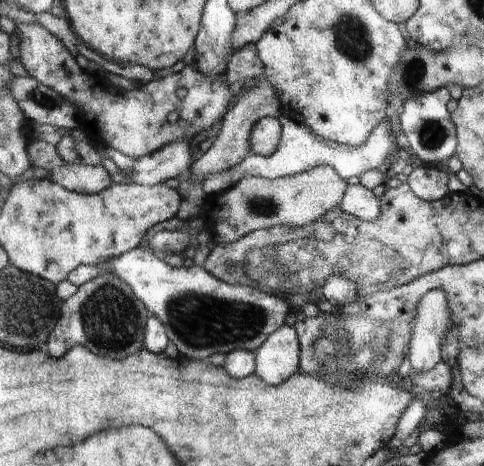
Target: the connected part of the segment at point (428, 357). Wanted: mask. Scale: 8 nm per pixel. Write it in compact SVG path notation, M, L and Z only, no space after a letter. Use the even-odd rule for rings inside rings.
M440 289L428 291L412 322L408 360L414 372L430 370L442 362L443 342L452 327L451 307L446 293Z

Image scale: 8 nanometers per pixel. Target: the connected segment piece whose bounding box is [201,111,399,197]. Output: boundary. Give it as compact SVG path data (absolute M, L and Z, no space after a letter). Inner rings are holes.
M390 111L386 116L386 120L374 128L366 143L360 147L349 147L348 145L328 140L321 137L319 133L316 133L308 125L297 123L288 117L283 117L281 114L277 119L281 123L281 135L274 154L263 157L248 152L233 167L203 178L201 180L201 189L205 192L206 196L215 197L217 193L228 191L244 178L266 177L267 179L277 179L280 177L291 177L320 165L330 165L332 168L335 168L336 172L339 172L339 175L344 180L348 180L352 176L360 176L363 172L371 171L372 169L378 169L378 166L394 150L394 136L392 136L393 130L390 130L390 123L398 122L399 117L397 112Z

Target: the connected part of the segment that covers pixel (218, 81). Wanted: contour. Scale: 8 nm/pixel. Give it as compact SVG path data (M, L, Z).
M18 23L16 26L16 34L20 38L19 61L28 76L60 93L70 106L75 105L79 111L86 113L90 110L89 114L96 116L95 123L99 125L98 132L105 146L133 159L182 139L205 138L212 126L222 122L228 112L228 102L235 98L224 74L212 79L193 64L186 65L177 73L159 74L156 80L144 84L142 88L110 94L103 90L97 77L76 64L74 56L60 39L41 24Z

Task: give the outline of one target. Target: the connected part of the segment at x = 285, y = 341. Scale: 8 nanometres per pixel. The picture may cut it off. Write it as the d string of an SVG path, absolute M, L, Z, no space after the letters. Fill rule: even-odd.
M284 325L254 352L255 374L266 384L276 386L299 371L300 353L297 332Z

